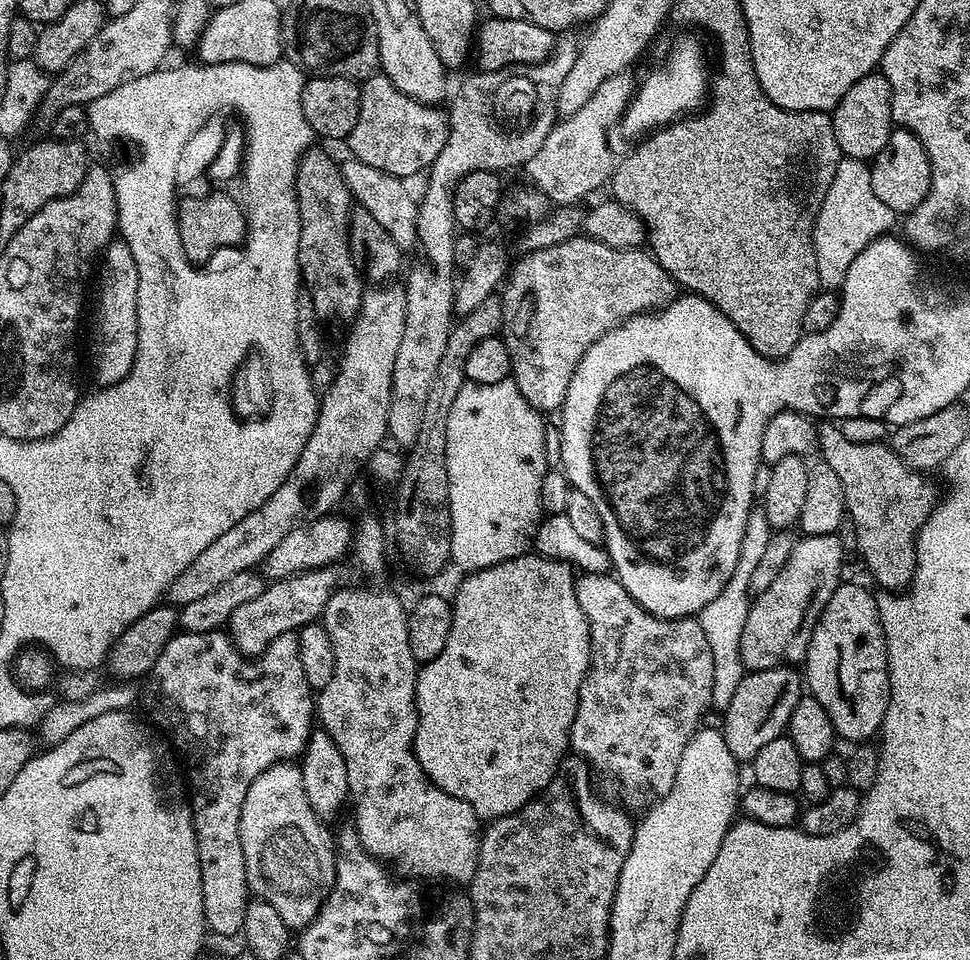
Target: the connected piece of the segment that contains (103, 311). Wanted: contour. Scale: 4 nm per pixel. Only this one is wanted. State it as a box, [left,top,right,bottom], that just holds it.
[92,239,138,386]

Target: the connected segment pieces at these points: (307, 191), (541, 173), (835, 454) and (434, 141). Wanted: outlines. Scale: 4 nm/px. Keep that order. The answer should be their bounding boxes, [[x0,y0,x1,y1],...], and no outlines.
[[296,146,366,321],[522,70,638,206],[816,422,938,589],[346,74,448,178]]

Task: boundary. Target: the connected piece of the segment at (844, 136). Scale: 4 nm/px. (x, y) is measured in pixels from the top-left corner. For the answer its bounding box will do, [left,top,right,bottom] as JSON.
[830,70,894,161]

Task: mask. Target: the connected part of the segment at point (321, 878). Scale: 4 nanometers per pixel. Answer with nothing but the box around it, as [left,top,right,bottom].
[240,763,338,930]

